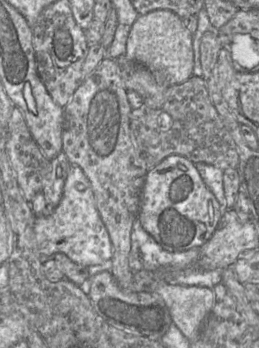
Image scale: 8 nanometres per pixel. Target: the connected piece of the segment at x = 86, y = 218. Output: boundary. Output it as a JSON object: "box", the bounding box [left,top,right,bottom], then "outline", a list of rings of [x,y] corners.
{"box":[34,164,113,267],"outline":[[[71,164],[68,171],[59,205],[51,215],[36,217],[34,232],[41,256],[52,257],[55,253],[64,253],[76,264],[90,267],[103,264],[113,255],[110,236],[96,207],[91,183],[76,165]]]}

